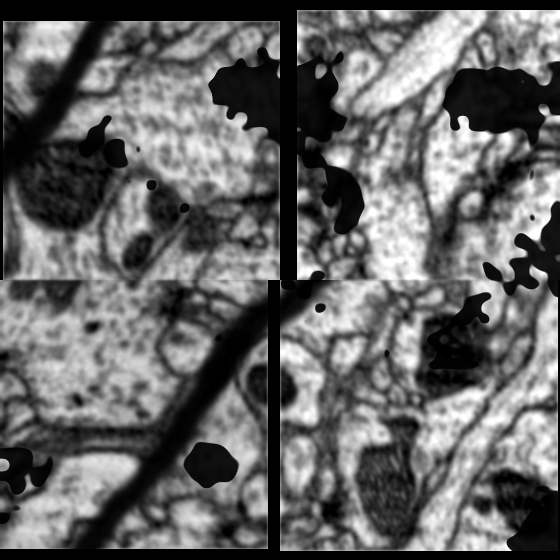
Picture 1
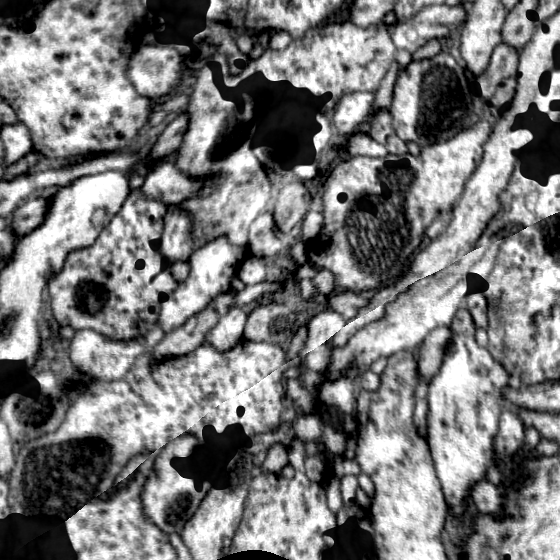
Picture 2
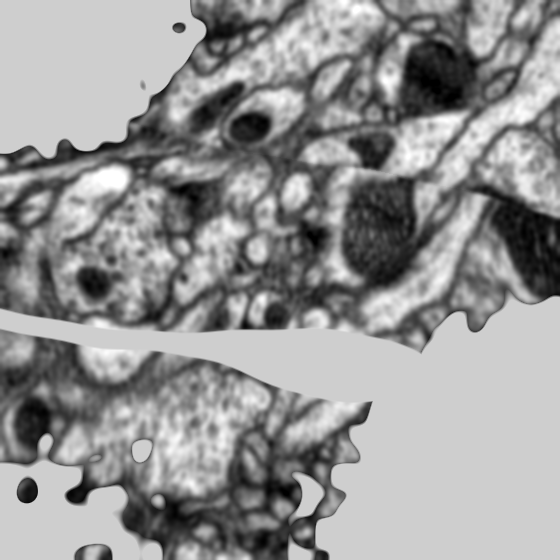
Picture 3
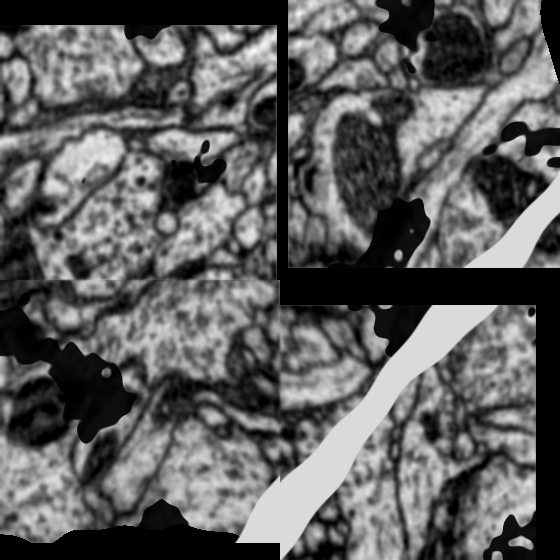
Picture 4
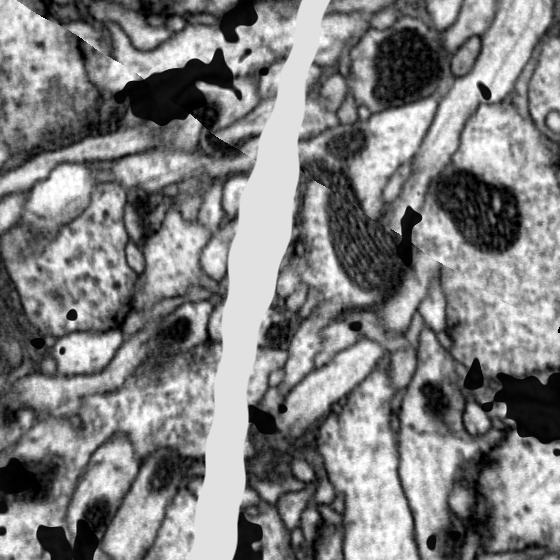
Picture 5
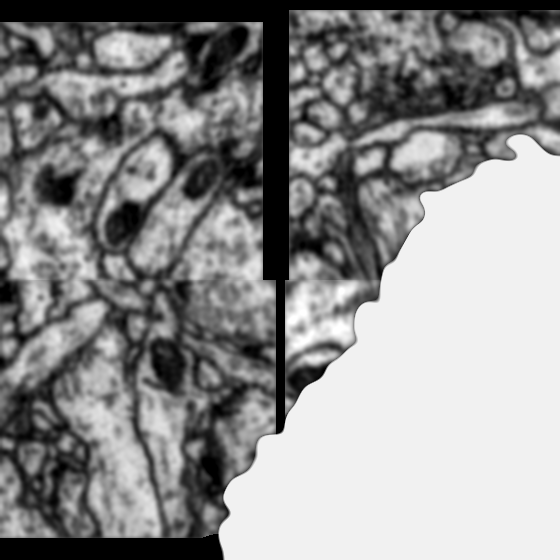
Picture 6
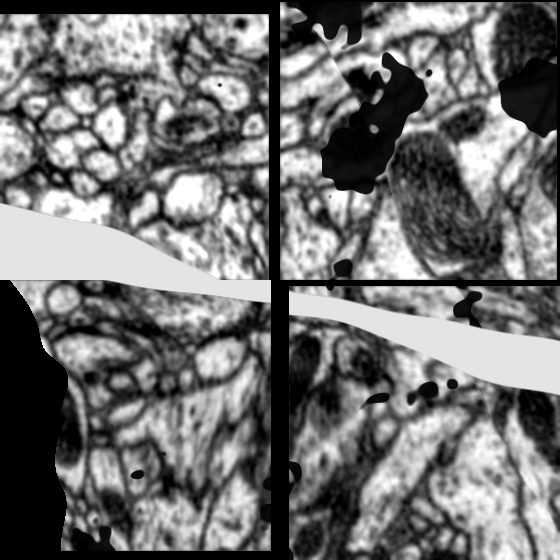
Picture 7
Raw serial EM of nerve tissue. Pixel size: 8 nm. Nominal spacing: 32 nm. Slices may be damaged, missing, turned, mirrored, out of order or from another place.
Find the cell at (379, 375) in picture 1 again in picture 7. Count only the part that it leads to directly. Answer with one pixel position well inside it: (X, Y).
(458, 63)

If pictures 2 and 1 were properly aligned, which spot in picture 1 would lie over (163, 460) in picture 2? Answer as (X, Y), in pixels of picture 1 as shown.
(124, 194)

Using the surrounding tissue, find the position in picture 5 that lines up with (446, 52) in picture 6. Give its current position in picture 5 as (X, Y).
(86, 76)

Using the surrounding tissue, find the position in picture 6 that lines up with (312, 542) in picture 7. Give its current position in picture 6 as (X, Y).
(210, 175)

